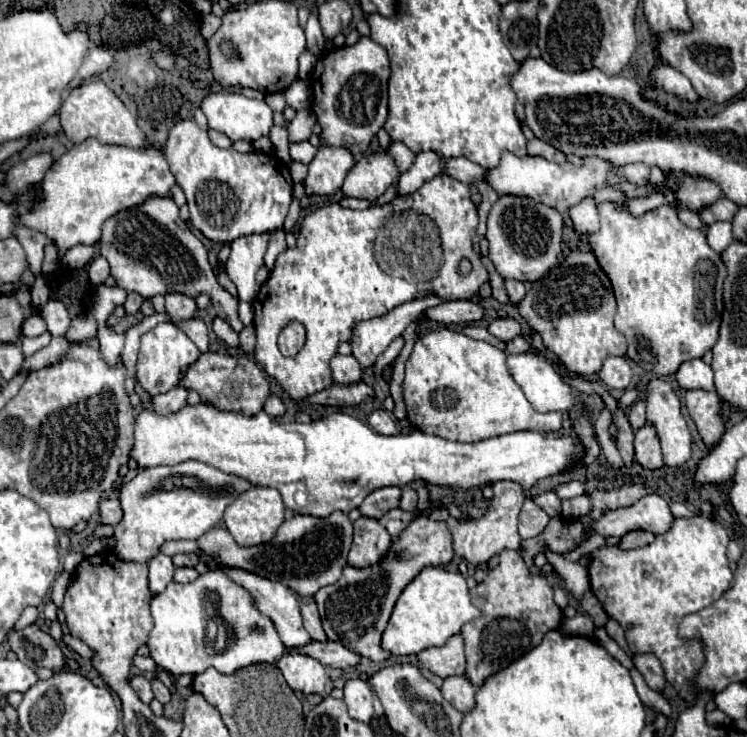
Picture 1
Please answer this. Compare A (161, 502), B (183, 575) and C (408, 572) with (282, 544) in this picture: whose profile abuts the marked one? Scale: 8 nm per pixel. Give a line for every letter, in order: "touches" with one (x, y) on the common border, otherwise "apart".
A: touches (207, 531)
B: apart
C: touches (331, 583)

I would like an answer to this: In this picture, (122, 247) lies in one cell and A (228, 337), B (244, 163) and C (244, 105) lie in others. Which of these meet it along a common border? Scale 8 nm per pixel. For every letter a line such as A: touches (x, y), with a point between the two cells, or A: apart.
A: touches (227, 324)
B: touches (193, 229)
C: apart

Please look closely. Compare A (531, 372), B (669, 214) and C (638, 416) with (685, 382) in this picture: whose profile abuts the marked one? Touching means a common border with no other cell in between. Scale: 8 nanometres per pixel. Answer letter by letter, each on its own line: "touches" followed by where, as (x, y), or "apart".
A: apart
B: touches (685, 361)
C: apart

